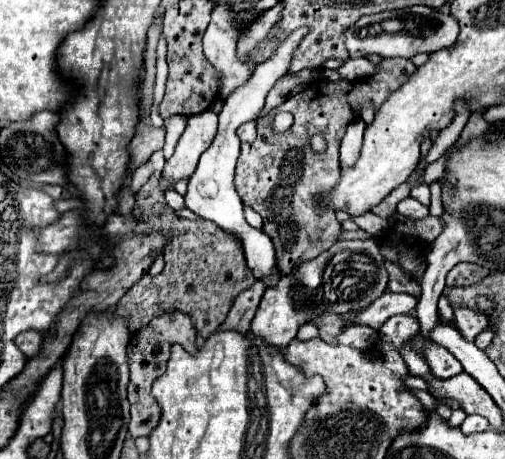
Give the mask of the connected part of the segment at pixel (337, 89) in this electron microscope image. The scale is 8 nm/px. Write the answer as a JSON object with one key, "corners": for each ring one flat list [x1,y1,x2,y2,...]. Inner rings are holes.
{"corners":[[385,59,379,67,381,71,365,81,313,81,305,91,289,97,277,107,277,111,293,113,293,125,285,133,273,131,273,117,277,111,271,111,267,117,257,121,257,139,251,145,241,145,235,169,235,187,241,201,263,217,261,229,275,245,277,267,283,275,301,263,315,259,337,241,341,225,337,223,335,213,319,211,313,203,313,195,333,189,339,181,339,143,345,135,347,123,351,117,361,115,363,101,373,101,377,109,417,69,409,59],[315,133,323,133,327,141,327,149,321,153,315,153,309,143]]}

